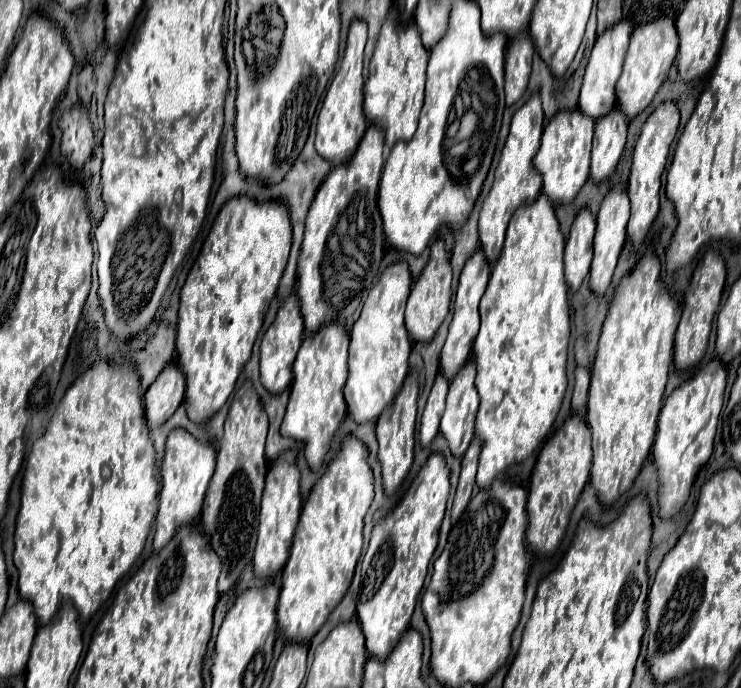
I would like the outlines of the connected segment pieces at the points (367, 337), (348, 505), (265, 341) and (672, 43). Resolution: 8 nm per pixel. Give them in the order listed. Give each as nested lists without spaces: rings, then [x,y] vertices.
[[[406,262],[390,264],[378,284],[370,290],[364,300],[360,318],[354,322],[350,332],[348,350],[348,380],[344,386],[344,400],[348,412],[356,422],[370,422],[394,400],[408,374],[408,354],[412,348],[410,336],[404,328],[404,306],[410,294],[412,274]]]
[[[348,434],[342,440],[340,452],[304,502],[290,558],[282,570],[282,590],[276,610],[278,628],[292,642],[310,642],[350,586],[362,552],[364,516],[374,498],[372,468],[366,460],[368,448]]]
[[[292,292],[280,306],[276,320],[264,332],[264,338],[260,342],[260,382],[270,394],[280,394],[292,382],[292,364],[302,344],[302,338],[304,338],[304,320],[300,314],[298,296]]]
[[[664,16],[658,18],[656,22],[642,24],[632,32],[628,54],[624,58],[622,76],[616,82],[616,100],[620,104],[620,110],[624,110],[624,114],[628,114],[630,120],[652,102],[654,94],[658,92],[660,84],[664,82],[676,58],[676,52],[678,52],[678,32],[672,16]]]

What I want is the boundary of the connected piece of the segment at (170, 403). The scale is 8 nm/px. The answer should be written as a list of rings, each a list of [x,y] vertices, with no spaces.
[[[168,364],[144,394],[146,420],[150,428],[162,426],[184,400],[184,374],[176,364]]]

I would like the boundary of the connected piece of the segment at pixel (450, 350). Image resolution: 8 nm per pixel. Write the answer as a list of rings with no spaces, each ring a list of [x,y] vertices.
[[[482,248],[476,250],[474,256],[470,256],[462,268],[460,274],[460,282],[458,282],[458,290],[456,290],[456,298],[454,298],[454,316],[450,322],[450,330],[448,330],[448,338],[444,342],[442,354],[440,354],[440,368],[446,374],[446,378],[452,378],[470,358],[472,352],[472,342],[478,334],[478,326],[480,326],[480,316],[478,316],[478,302],[486,290],[490,278],[490,264],[482,252]]]

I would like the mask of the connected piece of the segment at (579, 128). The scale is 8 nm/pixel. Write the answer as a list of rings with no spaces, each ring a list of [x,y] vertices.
[[[578,110],[558,112],[542,132],[540,150],[536,154],[536,170],[542,174],[542,192],[554,204],[568,204],[574,200],[578,190],[588,180],[590,170],[590,148],[592,148],[594,120]]]

